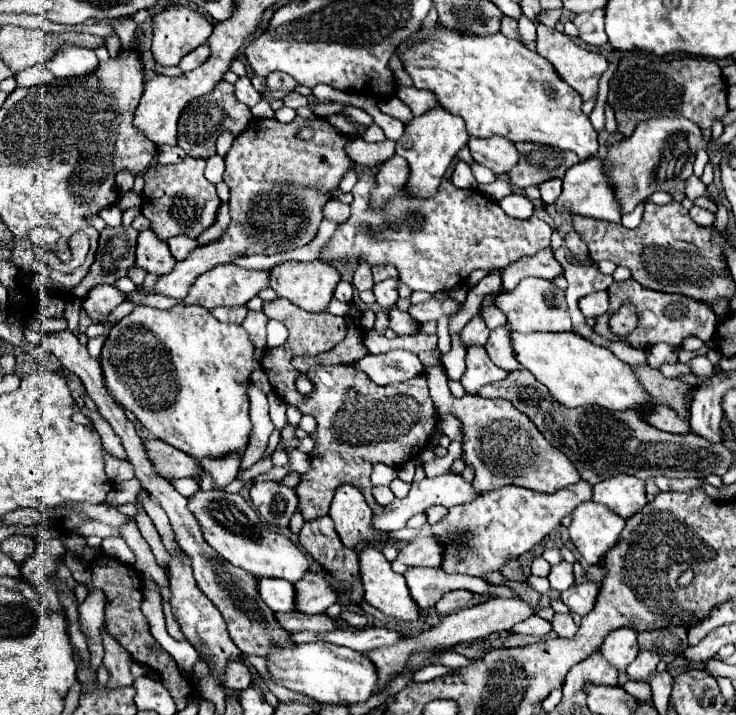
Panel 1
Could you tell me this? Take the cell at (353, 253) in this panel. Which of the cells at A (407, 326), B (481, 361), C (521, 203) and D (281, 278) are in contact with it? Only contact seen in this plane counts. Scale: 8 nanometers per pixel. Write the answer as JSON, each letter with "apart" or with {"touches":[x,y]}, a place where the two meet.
{"A":"apart","B":"apart","C":{"touches":[512,216]},"D":{"touches":[323,262]}}

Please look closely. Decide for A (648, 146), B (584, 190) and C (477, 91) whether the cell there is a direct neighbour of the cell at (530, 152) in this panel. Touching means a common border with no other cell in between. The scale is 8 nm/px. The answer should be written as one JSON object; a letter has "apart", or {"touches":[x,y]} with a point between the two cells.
{"A":"apart","B":{"touches":[569,168]},"C":{"touches":[551,147]}}

